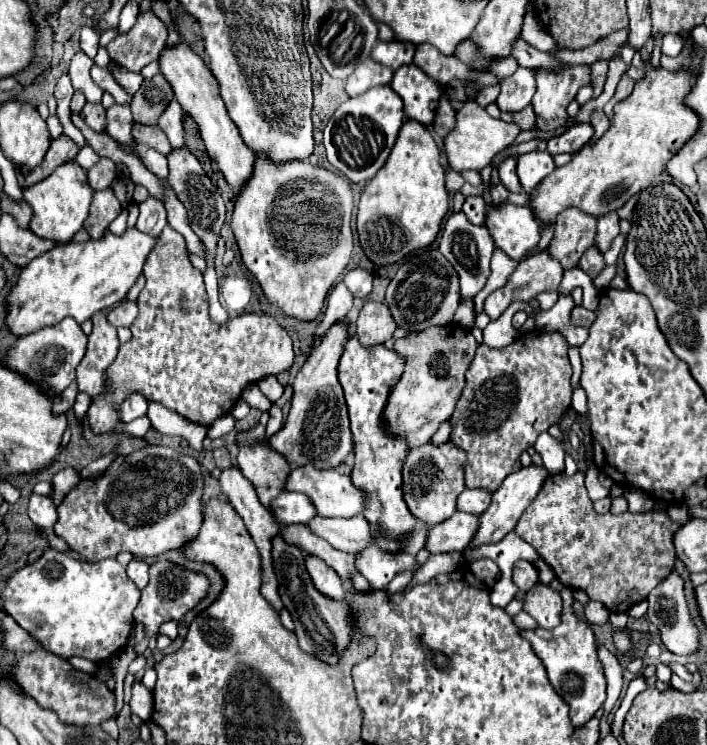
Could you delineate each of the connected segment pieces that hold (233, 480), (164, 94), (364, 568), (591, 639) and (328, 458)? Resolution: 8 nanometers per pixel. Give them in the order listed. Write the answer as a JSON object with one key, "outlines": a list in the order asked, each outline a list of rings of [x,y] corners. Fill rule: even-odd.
{"outlines":[[[[233,465],[233,467],[225,469],[225,471],[221,473],[221,479],[219,479],[219,481],[221,481],[223,495],[227,495],[227,499],[229,499],[231,505],[235,507],[235,511],[243,517],[243,521],[245,521],[245,525],[247,525],[247,529],[249,529],[249,533],[251,533],[251,537],[253,537],[253,541],[255,541],[259,553],[261,553],[261,561],[263,561],[263,589],[261,589],[261,593],[263,593],[263,597],[267,597],[267,601],[279,611],[279,609],[283,607],[283,603],[281,603],[281,599],[279,599],[279,593],[277,593],[279,583],[277,583],[275,573],[273,573],[273,567],[271,567],[271,539],[279,533],[279,529],[277,529],[277,525],[275,525],[271,513],[259,503],[259,497],[257,497],[257,493],[255,493],[253,485],[247,481],[247,477],[243,477],[243,473],[241,473],[239,467]]],[[[155,75],[153,79],[143,81],[143,85],[133,95],[131,101],[133,121],[143,125],[157,125],[159,115],[167,109],[171,99],[173,99],[173,91],[163,75]]],[[[379,547],[365,549],[357,557],[357,571],[377,589],[387,589],[391,579],[405,569],[411,569],[415,563],[415,557],[403,553],[403,551],[383,551]]],[[[565,587],[561,591],[561,597],[563,597],[563,621],[561,621],[559,627],[549,629],[549,631],[537,627],[533,631],[521,631],[521,635],[531,643],[533,651],[543,661],[553,689],[569,705],[571,725],[579,729],[589,719],[593,719],[597,709],[603,707],[607,679],[605,679],[605,673],[603,673],[603,665],[597,659],[597,641],[595,641],[595,635],[593,635],[589,623],[581,621],[573,613],[571,589]]],[[[343,319],[339,325],[333,325],[325,335],[319,345],[313,345],[311,355],[307,357],[305,365],[297,373],[293,381],[293,399],[291,399],[291,409],[289,417],[283,425],[281,431],[277,431],[269,443],[273,449],[277,449],[293,467],[303,467],[303,465],[313,465],[317,469],[337,469],[345,457],[353,451],[353,435],[349,429],[349,413],[347,413],[347,403],[343,397],[343,387],[339,385],[337,377],[337,367],[339,367],[339,357],[343,353],[343,345],[347,343],[349,337],[349,321]]]]}

